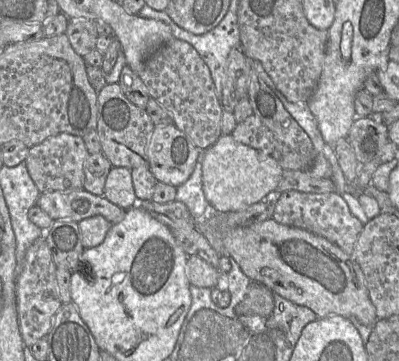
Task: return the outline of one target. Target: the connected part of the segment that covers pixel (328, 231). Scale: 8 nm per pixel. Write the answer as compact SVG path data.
M294 190L283 192L276 202L272 219L280 225L303 229L325 238L347 255L353 253L355 243L364 227L351 214L343 197L336 192L319 194Z

